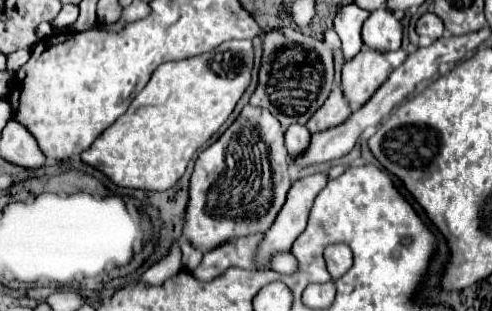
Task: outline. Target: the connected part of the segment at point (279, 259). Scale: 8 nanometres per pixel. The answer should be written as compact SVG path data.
M277 254L269 260L269 270L281 272L281 274L293 274L297 270L297 260L291 254Z

